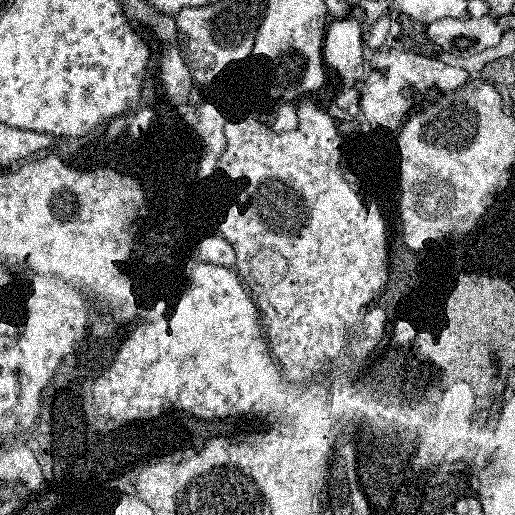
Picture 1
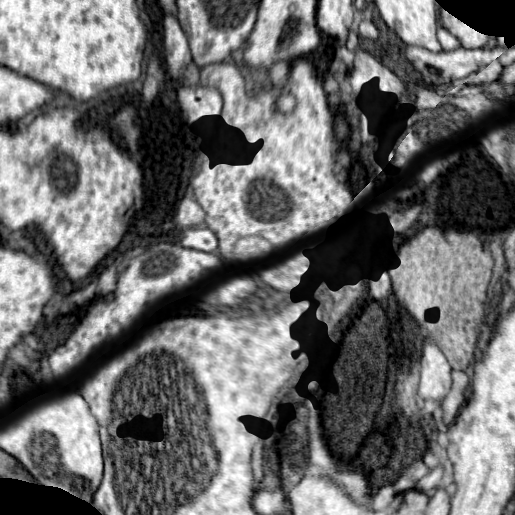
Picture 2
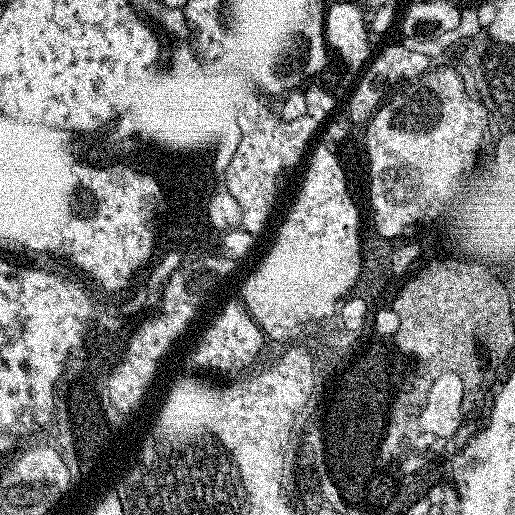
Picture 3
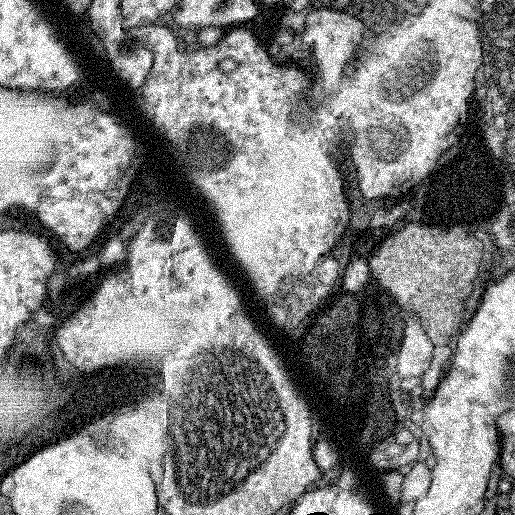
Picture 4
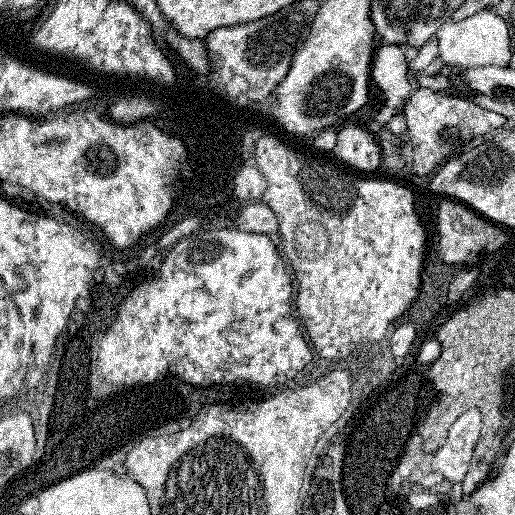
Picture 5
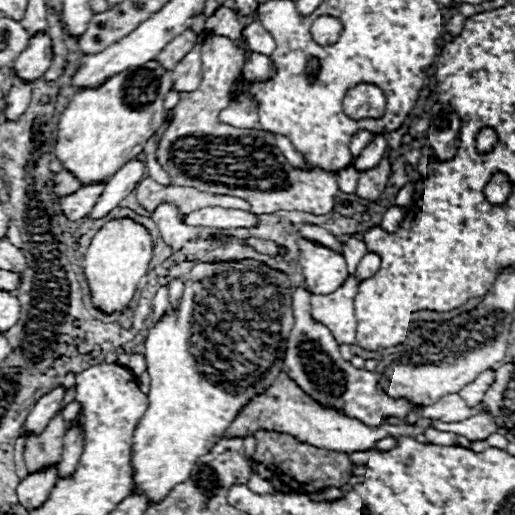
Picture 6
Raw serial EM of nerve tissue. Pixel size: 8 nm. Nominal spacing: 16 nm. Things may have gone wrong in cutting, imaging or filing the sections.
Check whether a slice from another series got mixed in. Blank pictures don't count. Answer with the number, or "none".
6

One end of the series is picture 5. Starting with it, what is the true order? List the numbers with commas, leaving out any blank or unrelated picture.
5, 3, 1, 2, 4

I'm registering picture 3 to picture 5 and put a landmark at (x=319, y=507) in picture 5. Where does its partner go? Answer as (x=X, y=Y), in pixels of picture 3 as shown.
(x=304, y=494)

